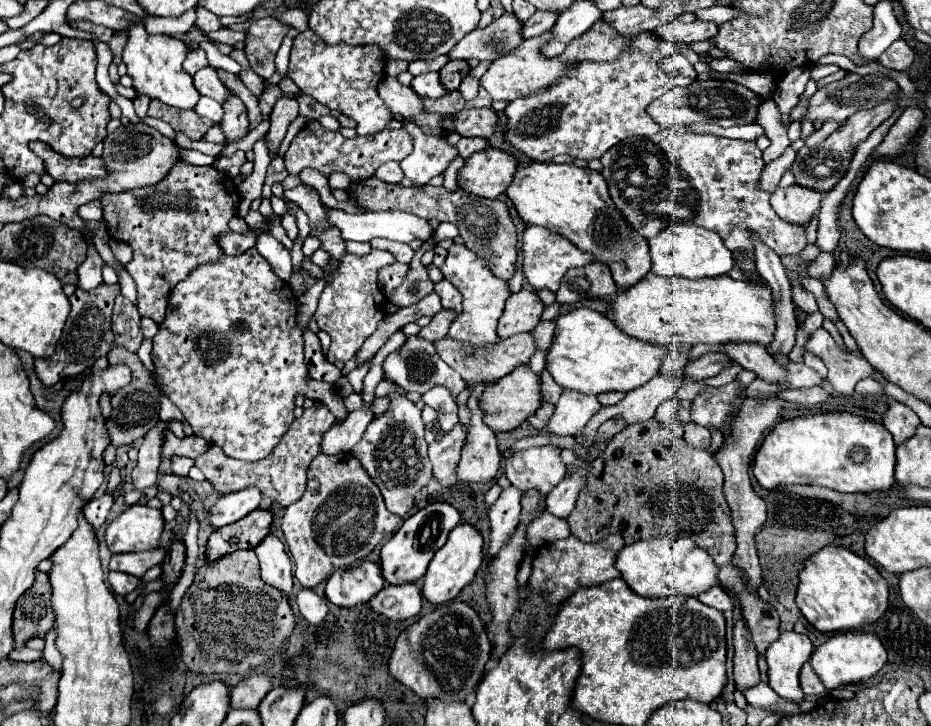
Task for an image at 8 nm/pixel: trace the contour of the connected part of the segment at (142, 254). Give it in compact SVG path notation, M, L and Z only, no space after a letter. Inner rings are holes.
M177 160L173 172L161 180L161 184L153 184L153 188L135 188L129 192L109 192L101 196L103 216L107 222L109 236L121 240L133 248L133 258L125 266L137 286L137 306L139 314L161 324L167 312L171 290L193 272L199 264L217 262L223 258L221 248L217 248L217 232L229 232L229 220L237 216L239 210L239 190L233 184L231 176L215 170L213 166L193 166L189 162Z

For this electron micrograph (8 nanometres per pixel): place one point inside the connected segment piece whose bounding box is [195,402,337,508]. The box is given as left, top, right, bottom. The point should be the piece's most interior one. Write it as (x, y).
(281, 476)

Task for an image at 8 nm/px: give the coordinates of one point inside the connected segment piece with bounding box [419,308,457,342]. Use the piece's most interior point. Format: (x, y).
(440, 324)

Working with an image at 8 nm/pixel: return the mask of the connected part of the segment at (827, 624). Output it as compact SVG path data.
M825 546L813 554L799 574L797 606L819 632L859 630L879 620L889 608L889 588L879 570L843 546Z

